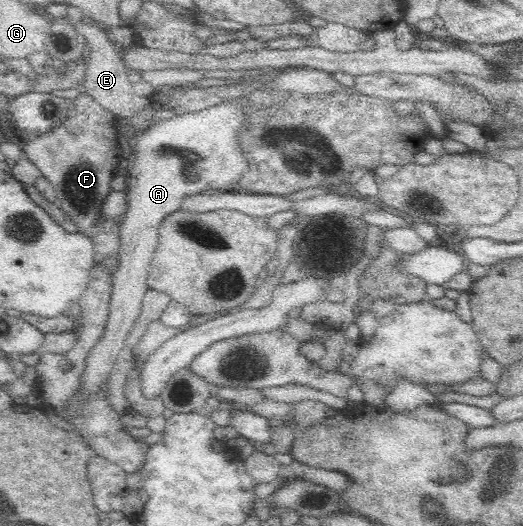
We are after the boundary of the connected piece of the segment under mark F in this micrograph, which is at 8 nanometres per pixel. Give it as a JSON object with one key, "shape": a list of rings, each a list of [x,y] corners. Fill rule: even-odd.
{"shape":[[[82,91],[69,102],[68,117],[50,131],[30,139],[24,137],[22,150],[58,195],[57,206],[63,209],[79,233],[84,233],[93,241],[94,261],[101,261],[109,273],[118,265],[120,228],[117,220],[103,223],[101,211],[106,195],[111,191],[110,180],[122,158],[119,145],[116,117],[104,109],[90,94]]]}

